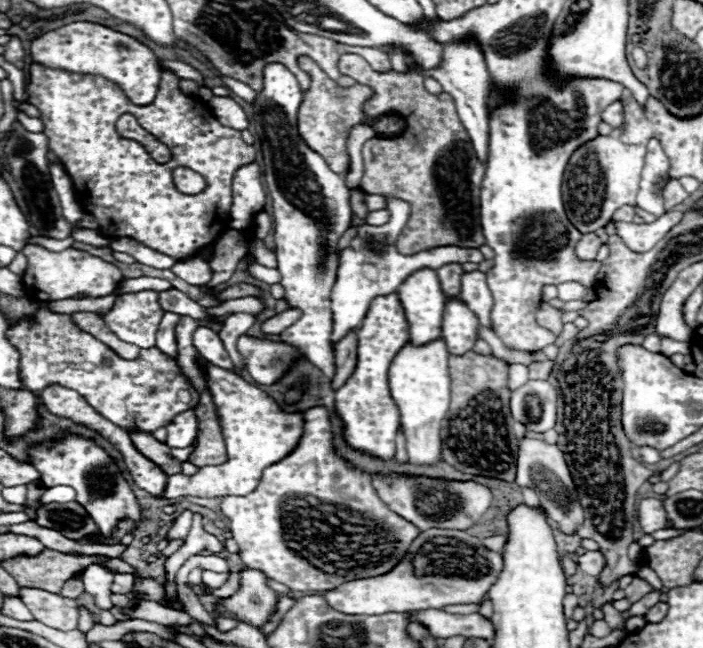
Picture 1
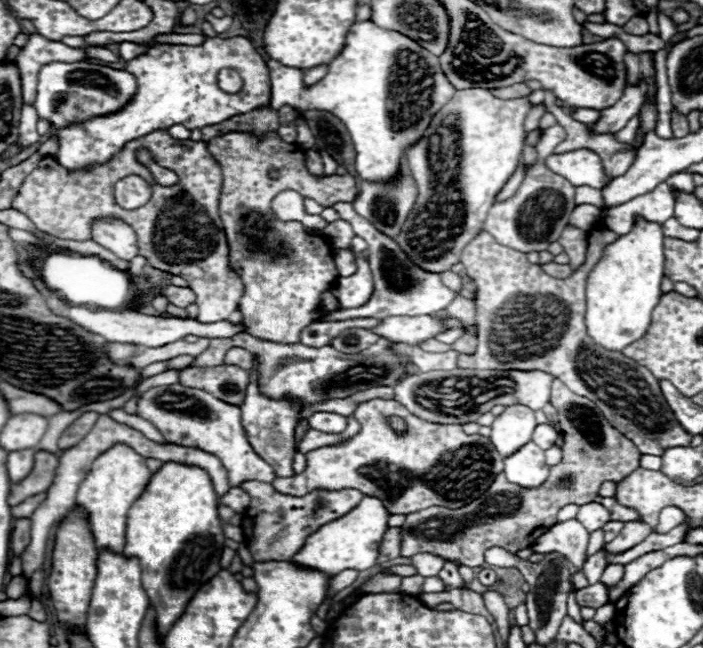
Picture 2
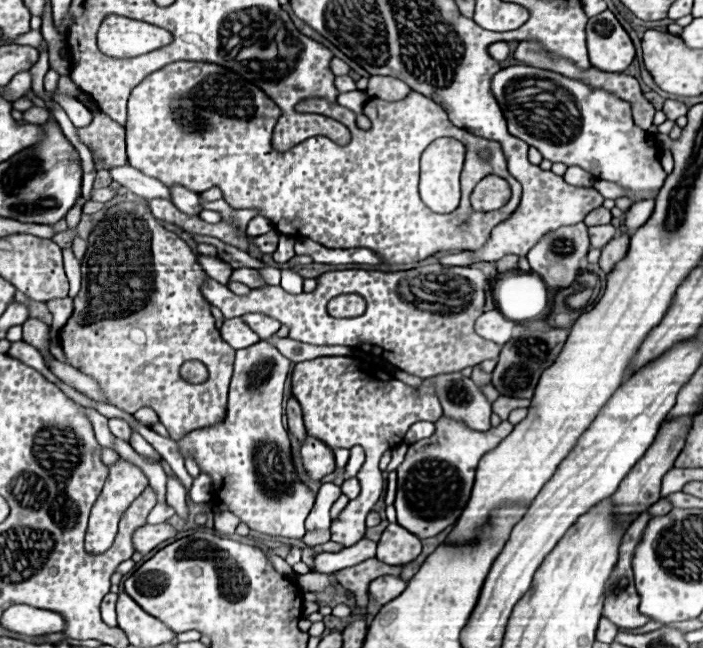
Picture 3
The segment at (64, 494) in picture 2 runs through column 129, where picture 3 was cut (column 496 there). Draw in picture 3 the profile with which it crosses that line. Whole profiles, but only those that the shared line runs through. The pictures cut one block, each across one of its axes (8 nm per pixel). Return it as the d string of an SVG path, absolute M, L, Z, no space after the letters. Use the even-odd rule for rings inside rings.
M442 416L436 426L438 430L430 438L408 448L404 462L396 470L398 492L394 506L398 512L398 524L418 538L432 538L458 520L470 498L478 460L496 448L514 428L504 420L488 432L476 432L464 422L452 422L446 416Z

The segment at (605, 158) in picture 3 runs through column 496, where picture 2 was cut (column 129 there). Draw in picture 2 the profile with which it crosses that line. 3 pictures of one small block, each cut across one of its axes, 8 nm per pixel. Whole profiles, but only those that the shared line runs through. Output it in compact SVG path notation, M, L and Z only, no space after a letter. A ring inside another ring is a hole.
M46 64L38 76L36 112L38 118L52 124L56 130L80 124L94 116L118 112L136 92L136 78L126 70L114 70L114 80L104 80L100 64Z

